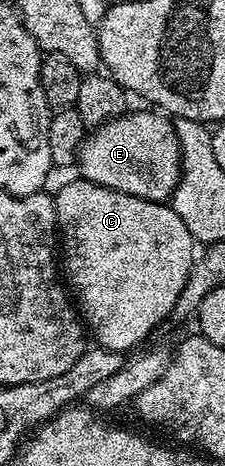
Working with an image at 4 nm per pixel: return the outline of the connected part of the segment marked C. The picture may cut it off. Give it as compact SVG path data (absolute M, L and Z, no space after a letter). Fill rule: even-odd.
M74 177L70 183L63 184L58 191L55 191L53 204L55 205L55 213L57 214L59 255L63 260L63 279L67 284L68 290L71 292L72 298L75 300L76 310L83 316L84 326L90 332L93 330L93 335L97 338L94 339L96 346L106 347L112 351L122 353L130 352L128 350L131 347L135 347L143 342L165 318L168 320L172 316L175 301L179 301L179 293L183 293L185 282L188 281L195 267L195 255L193 259L195 240L191 237L191 233L187 233L187 225L183 225L183 217L179 217L179 213L175 213L175 209L168 202L156 203L155 201L147 201L143 197L119 193L115 189L107 189L103 185L92 183L80 177Z

